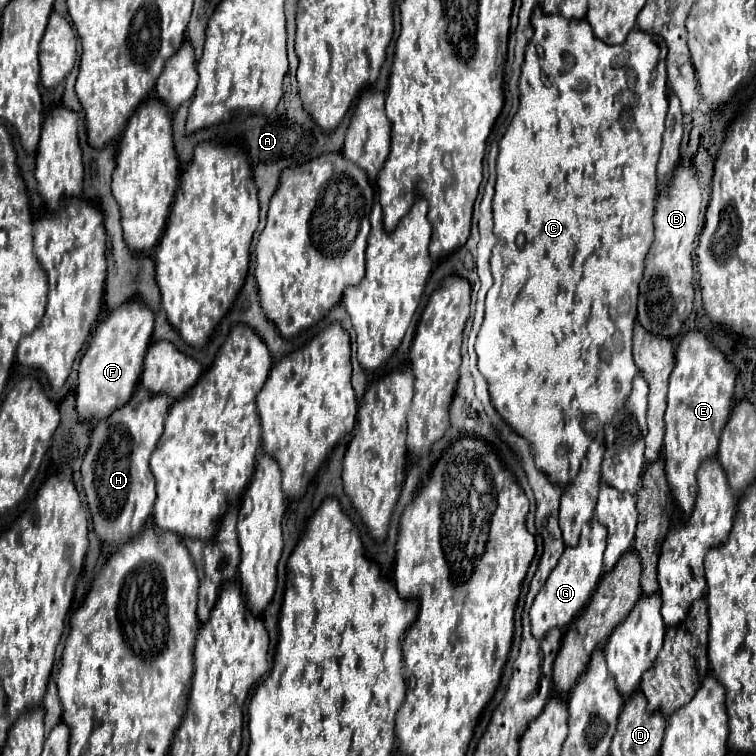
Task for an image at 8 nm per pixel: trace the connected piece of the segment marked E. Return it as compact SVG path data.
M689 332L675 354L675 370L669 380L667 410L665 410L665 474L675 496L675 502L687 520L695 506L697 494L697 470L705 458L717 454L719 436L729 420L733 406L735 388L735 368L725 356L709 342L703 332Z

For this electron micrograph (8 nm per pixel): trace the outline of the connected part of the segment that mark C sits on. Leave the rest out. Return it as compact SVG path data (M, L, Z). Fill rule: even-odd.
M533 14L535 34L525 50L525 62L521 68L519 90L521 104L519 112L511 120L505 136L499 142L497 156L497 184L493 196L493 216L495 216L495 238L497 244L491 254L491 272L493 286L489 288L485 302L485 318L475 342L477 368L487 380L491 402L499 416L531 444L531 454L535 466L541 468L555 486L567 486L573 482L579 460L577 452L589 448L593 440L605 444L603 426L613 420L613 416L625 406L633 378L639 374L639 368L633 362L633 326L637 320L637 298L639 282L643 278L645 260L649 246L653 242L653 210L657 198L657 160L663 144L665 132L665 114L669 108L667 86L665 86L665 56L667 46L657 38L657 34L633 30L621 46L611 46L607 50L605 42L593 38L591 26L587 22L557 18L555 14ZM629 72L635 74L635 80L629 80Z

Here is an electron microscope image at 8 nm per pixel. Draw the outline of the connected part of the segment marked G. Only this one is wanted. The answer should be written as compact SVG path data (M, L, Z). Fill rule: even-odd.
M593 520L593 526L589 530L581 532L581 542L573 548L565 548L563 556L559 558L559 564L555 566L553 574L547 578L545 586L535 596L535 602L531 606L531 630L535 638L545 638L549 630L559 628L565 630L585 608L587 600L591 598L593 590L597 588L601 576L603 576L603 552L605 552L605 526L601 526L597 520Z

